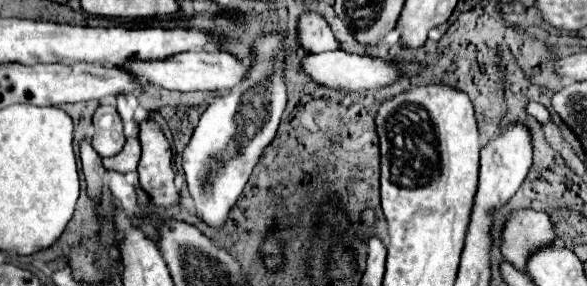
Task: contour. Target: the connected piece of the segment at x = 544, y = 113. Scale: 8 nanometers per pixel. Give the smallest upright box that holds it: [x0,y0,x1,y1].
[525,101,551,123]

